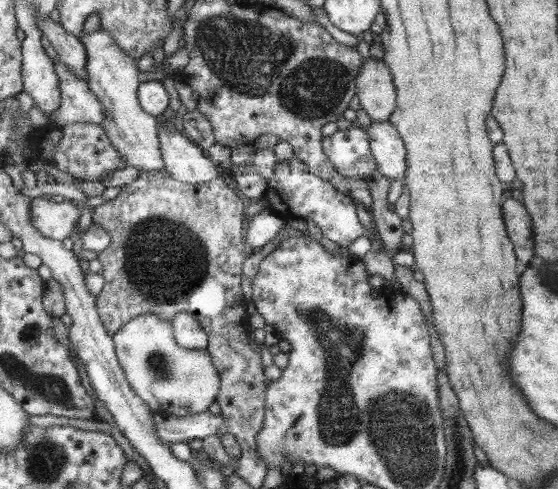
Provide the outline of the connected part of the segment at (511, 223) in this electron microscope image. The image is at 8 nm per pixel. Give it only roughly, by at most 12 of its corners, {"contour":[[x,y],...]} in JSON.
{"contour":[[504,201],[508,235],[522,273],[536,260],[534,225],[526,207]]}

